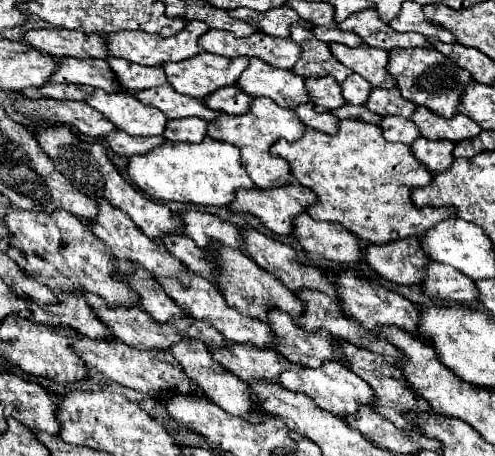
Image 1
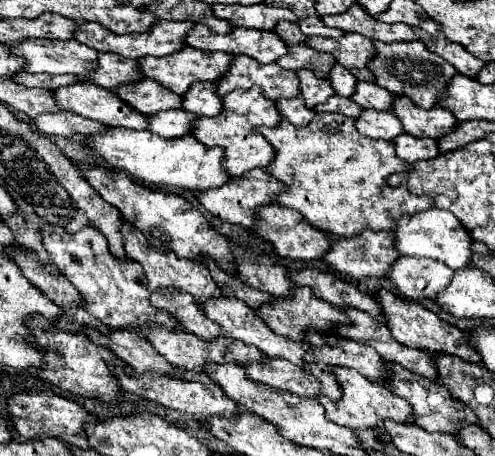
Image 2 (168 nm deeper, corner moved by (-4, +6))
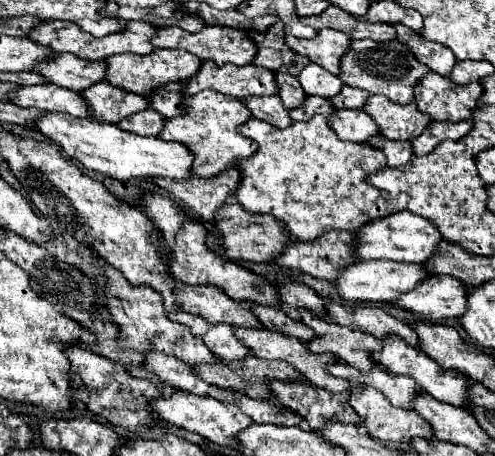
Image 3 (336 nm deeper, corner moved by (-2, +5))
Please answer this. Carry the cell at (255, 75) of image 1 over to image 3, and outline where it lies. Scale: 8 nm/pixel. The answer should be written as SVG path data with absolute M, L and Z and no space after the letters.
M204 62L200 72L184 82L186 94L198 94L202 90L216 90L226 96L244 100L246 96L272 96L278 94L278 82L272 70L262 66L234 66L224 64L222 68L216 62Z

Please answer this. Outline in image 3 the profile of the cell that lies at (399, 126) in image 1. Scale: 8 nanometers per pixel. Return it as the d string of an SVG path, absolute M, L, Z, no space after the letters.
M336 110L330 116L330 126L342 140L368 142L372 136L380 134L378 124L364 110Z

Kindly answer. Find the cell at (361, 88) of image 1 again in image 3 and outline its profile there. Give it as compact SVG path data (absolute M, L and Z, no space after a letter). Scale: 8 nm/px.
M308 64L306 70L302 70L302 74L298 76L298 80L306 90L306 94L310 96L332 98L342 88L342 82L338 76L330 74L328 70L322 70L322 66L316 66L316 64Z

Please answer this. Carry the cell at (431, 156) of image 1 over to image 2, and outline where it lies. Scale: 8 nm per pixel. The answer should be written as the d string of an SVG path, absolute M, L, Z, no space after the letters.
M402 133L402 135L396 137L392 143L396 145L396 155L398 155L402 161L410 163L410 165L416 163L416 161L422 161L422 159L432 159L432 157L436 157L436 155L440 153L436 141L410 137L408 133Z

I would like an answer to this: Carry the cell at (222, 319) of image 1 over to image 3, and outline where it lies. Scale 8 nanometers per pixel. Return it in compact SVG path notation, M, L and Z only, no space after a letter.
M234 326L234 334L236 338L246 344L250 348L250 352L258 358L276 358L276 360L284 360L288 364L292 364L310 384L314 386L322 386L326 390L348 390L350 388L350 382L346 380L338 380L338 378L332 378L328 372L326 372L326 364L328 362L336 362L336 358L332 354L310 354L310 350L306 350L302 346L300 340L292 338L292 336L286 336L282 332L276 332L276 330L268 330L268 328L240 328L240 326Z

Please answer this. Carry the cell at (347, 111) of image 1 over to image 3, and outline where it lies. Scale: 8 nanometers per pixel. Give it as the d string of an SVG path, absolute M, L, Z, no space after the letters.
M308 96L306 102L298 108L298 110L290 110L290 118L292 120L308 120L314 114L324 114L324 116L332 116L334 114L334 106L328 98L320 98L320 96Z

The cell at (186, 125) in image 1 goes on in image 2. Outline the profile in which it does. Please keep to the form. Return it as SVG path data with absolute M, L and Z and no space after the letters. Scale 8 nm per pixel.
M168 109L148 117L148 131L160 137L182 137L188 135L192 129L196 115L184 109Z

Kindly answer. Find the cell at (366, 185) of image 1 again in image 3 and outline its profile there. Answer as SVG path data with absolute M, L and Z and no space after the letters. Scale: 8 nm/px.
M314 114L314 118L310 118L308 122L294 122L288 128L274 128L268 122L252 118L244 122L244 126L240 126L238 130L246 138L258 142L258 152L238 164L238 168L242 170L242 186L238 186L238 194L234 196L250 212L272 214L274 218L284 220L290 234L298 240L310 242L314 238L320 238L328 230L356 232L376 218L406 210L408 202L384 202L384 192L366 182L370 174L386 168L386 156L382 154L382 150L366 142L358 144L340 140L328 124L328 118L322 114Z

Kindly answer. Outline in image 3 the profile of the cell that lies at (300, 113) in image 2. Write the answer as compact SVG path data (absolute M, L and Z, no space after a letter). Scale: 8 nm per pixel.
M250 96L244 102L248 104L252 116L258 120L266 120L278 128L286 128L292 124L292 118L288 116L288 110L282 104L280 96Z

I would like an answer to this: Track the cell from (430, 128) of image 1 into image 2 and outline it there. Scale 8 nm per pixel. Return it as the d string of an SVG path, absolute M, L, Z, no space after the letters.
M396 97L392 103L392 113L400 119L404 133L412 137L438 139L456 127L456 117L448 109L420 109L408 97Z

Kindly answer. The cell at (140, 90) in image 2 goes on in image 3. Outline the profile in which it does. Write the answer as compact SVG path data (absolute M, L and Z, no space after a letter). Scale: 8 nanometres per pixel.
M98 82L90 90L84 90L82 96L90 102L90 110L98 114L98 120L108 124L118 124L130 114L150 108L150 100L146 96L126 92L110 82Z

